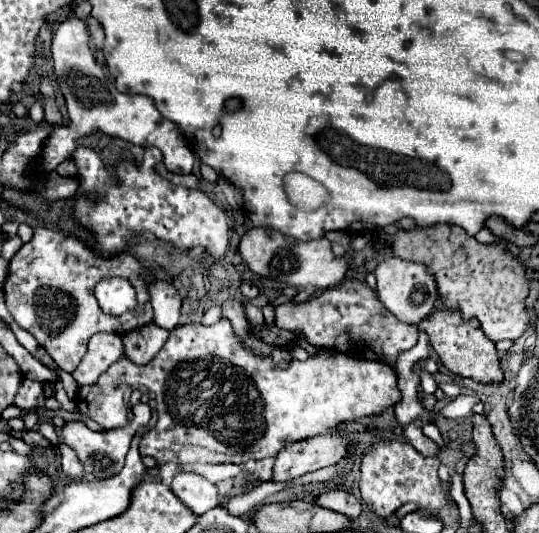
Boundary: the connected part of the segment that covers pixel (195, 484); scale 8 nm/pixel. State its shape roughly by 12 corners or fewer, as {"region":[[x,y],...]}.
{"region":[[182,471],[170,489],[198,517],[218,505],[218,489]]}

